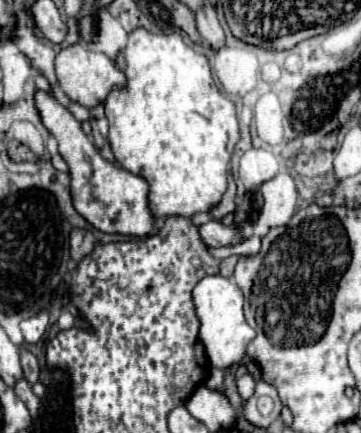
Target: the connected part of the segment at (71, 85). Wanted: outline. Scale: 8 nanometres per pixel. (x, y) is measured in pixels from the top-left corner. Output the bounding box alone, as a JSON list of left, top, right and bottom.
[55,43,125,109]

